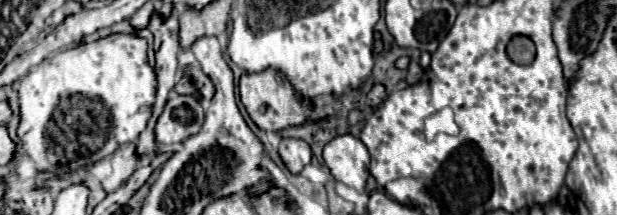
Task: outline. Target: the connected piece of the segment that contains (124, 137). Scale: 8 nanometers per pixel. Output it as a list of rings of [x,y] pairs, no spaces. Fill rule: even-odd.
[[[116,34],[80,48],[56,52],[52,58],[46,58],[40,66],[32,68],[20,80],[18,136],[22,138],[26,152],[32,156],[32,160],[40,170],[56,170],[56,166],[70,166],[70,164],[78,166],[78,160],[62,162],[56,154],[52,154],[46,134],[46,126],[52,118],[56,102],[60,102],[62,96],[72,96],[72,94],[82,94],[84,98],[100,98],[104,106],[108,106],[112,116],[110,120],[112,134],[108,140],[110,148],[136,140],[138,134],[146,128],[156,96],[156,76],[146,58],[146,40],[138,36]]]

